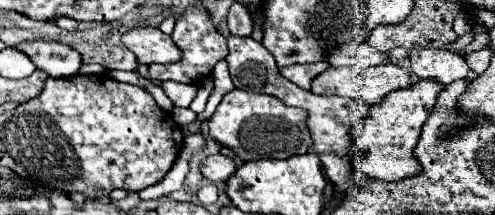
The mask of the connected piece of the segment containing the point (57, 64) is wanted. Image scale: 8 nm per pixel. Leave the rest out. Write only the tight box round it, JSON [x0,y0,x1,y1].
[17,41,81,77]

